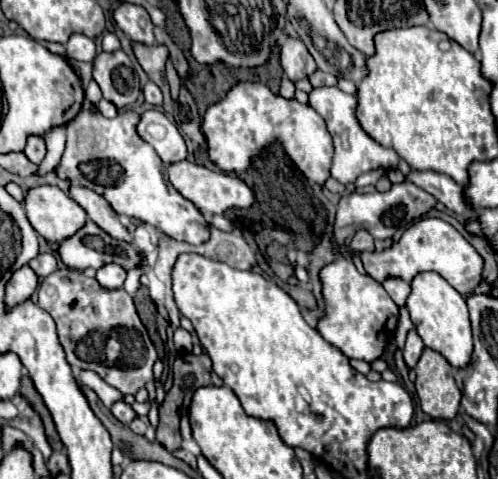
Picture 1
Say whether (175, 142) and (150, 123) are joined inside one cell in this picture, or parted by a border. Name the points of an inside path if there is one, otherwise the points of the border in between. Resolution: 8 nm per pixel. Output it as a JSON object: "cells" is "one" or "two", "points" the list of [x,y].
{"cells":"one","points":[[167,125],[153,117]]}

